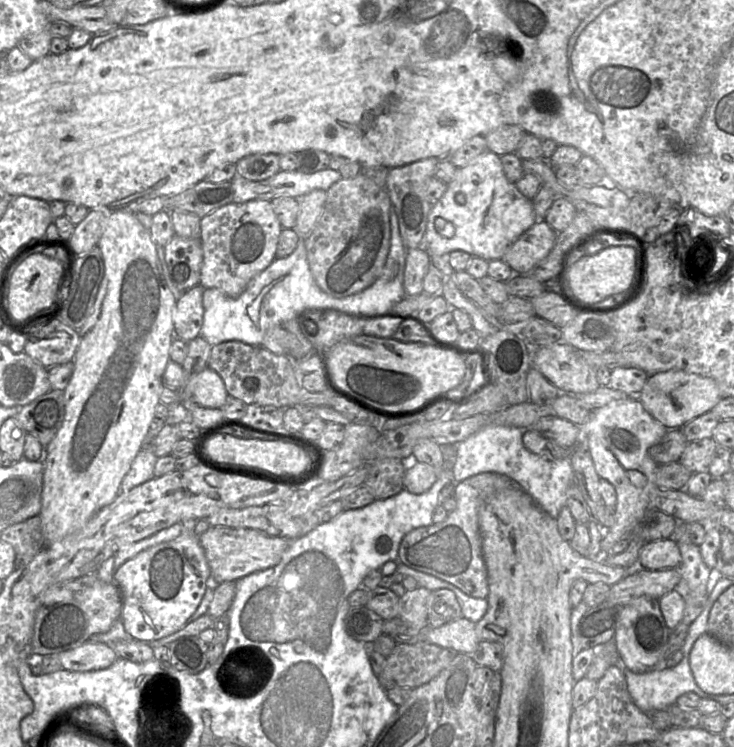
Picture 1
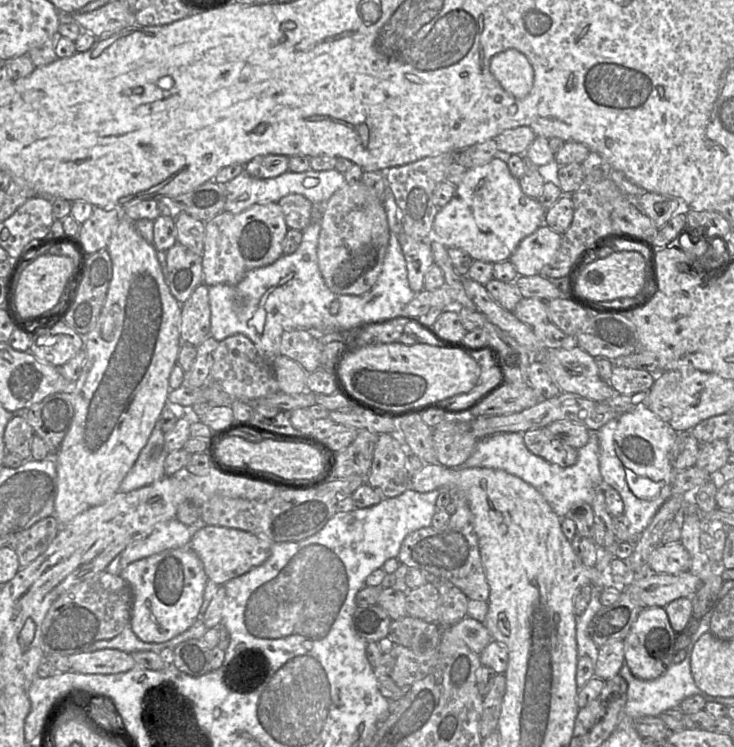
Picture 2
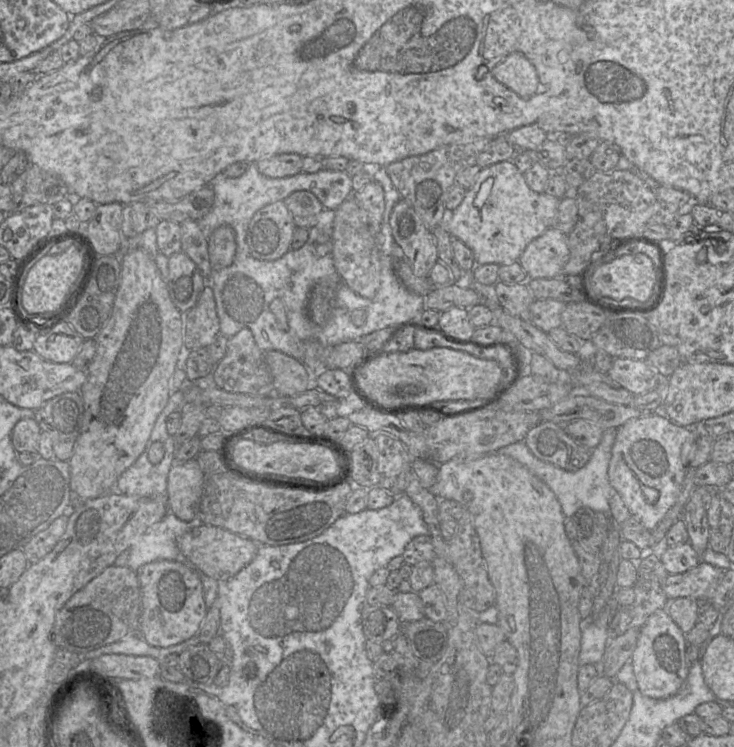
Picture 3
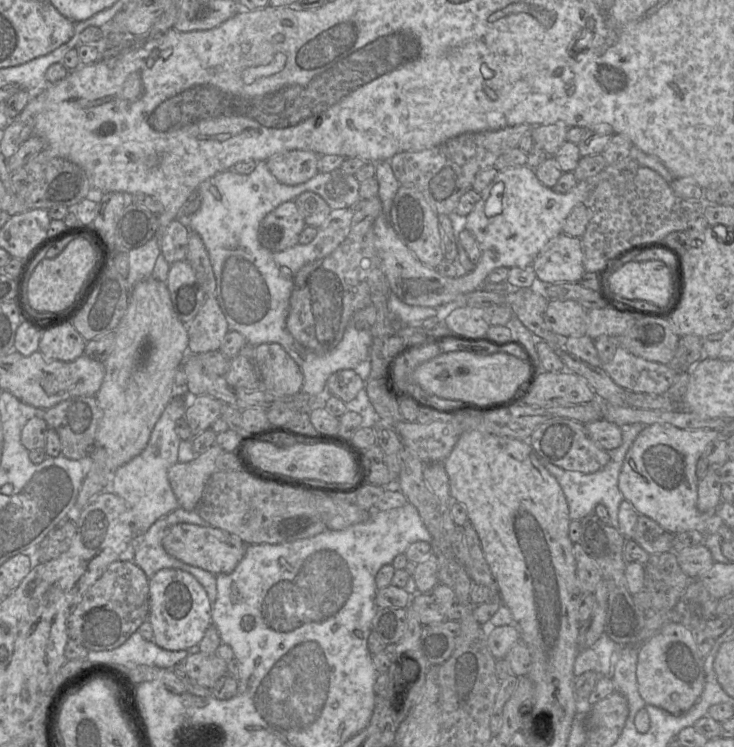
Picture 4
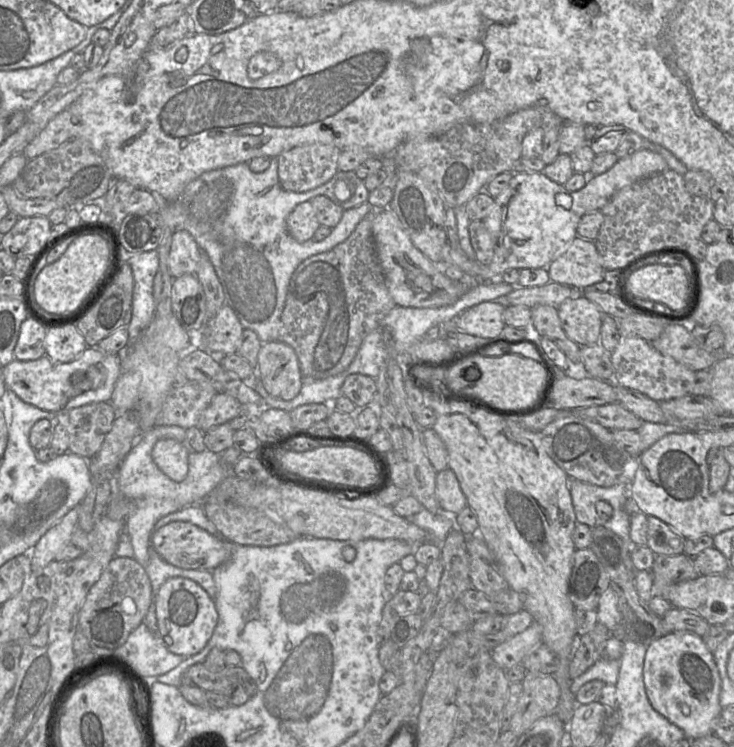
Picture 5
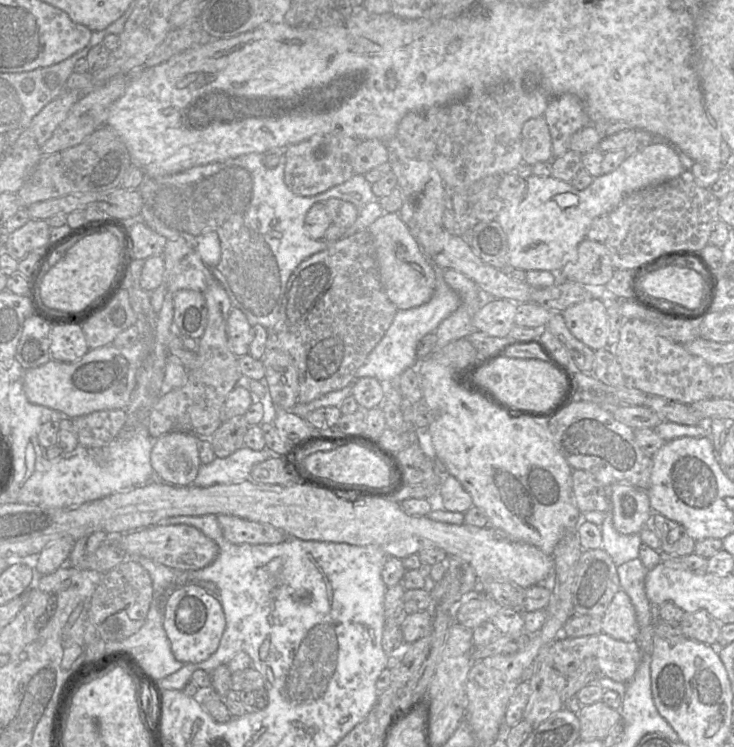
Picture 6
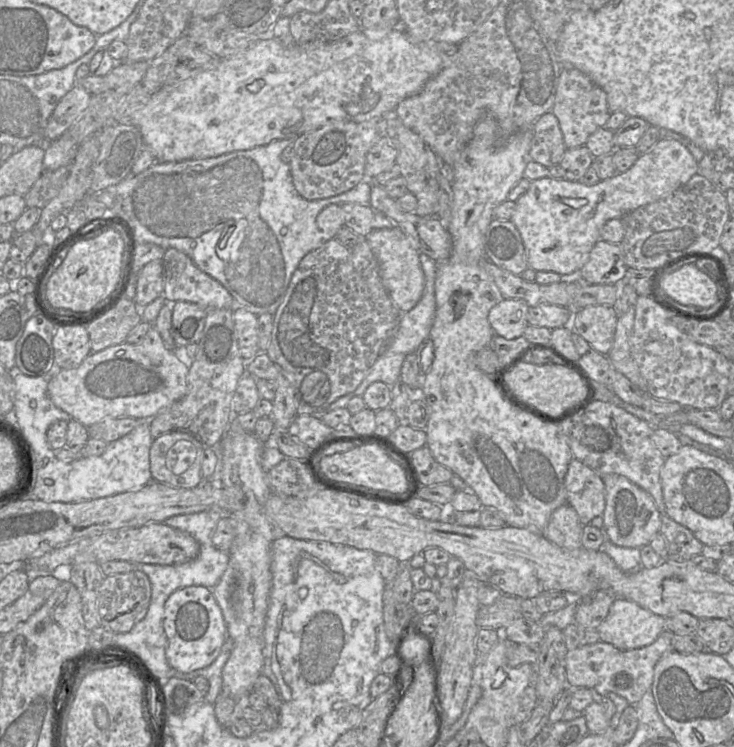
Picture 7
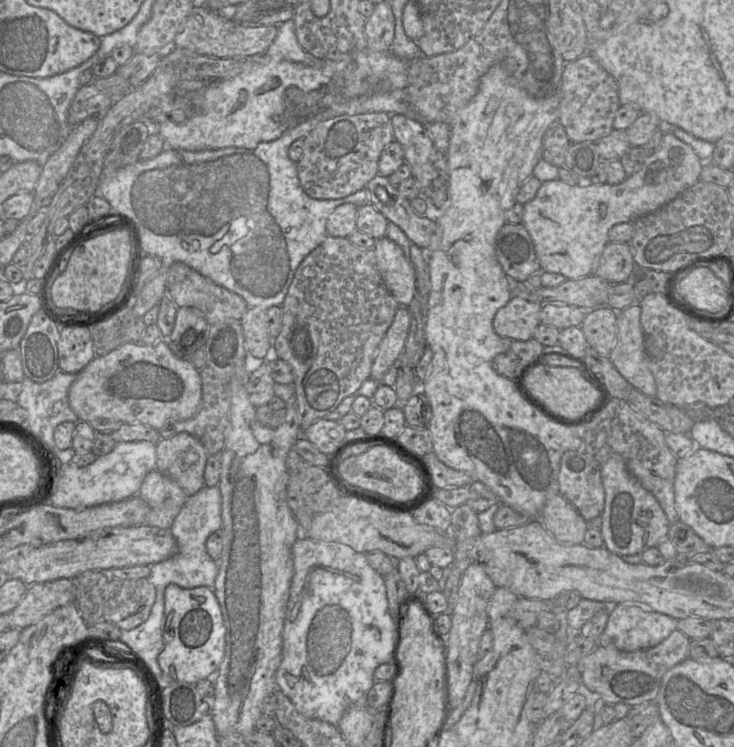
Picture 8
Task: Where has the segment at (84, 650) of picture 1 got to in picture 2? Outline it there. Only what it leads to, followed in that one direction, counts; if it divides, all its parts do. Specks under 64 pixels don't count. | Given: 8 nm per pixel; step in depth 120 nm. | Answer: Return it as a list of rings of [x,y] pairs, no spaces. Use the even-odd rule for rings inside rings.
[[[102,649],[70,655],[70,670],[82,674],[117,674],[131,670],[136,662],[130,653]]]

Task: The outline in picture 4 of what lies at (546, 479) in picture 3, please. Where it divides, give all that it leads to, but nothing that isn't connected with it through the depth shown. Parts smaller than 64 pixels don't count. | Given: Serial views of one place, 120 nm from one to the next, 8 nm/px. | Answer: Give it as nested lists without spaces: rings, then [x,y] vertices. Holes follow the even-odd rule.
[[[642,423],[625,424],[621,426],[622,443],[619,447],[608,451],[610,455],[609,462],[600,470],[584,474],[578,471],[564,470],[551,463],[543,463],[550,474],[557,480],[561,486],[569,508],[569,517],[571,521],[580,521],[585,516],[594,513],[595,507],[602,504],[606,507],[609,515],[609,525],[615,529],[619,528],[618,510],[624,496],[618,487],[618,477],[622,468],[627,451],[631,447],[639,433],[647,425]]]

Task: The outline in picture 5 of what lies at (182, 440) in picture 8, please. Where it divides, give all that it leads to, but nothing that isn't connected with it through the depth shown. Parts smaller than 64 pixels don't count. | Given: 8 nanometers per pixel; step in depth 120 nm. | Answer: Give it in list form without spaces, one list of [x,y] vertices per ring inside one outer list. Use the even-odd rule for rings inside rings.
[[[161,439],[152,450],[152,458],[158,468],[174,482],[182,482],[188,476],[187,444],[174,439]]]

